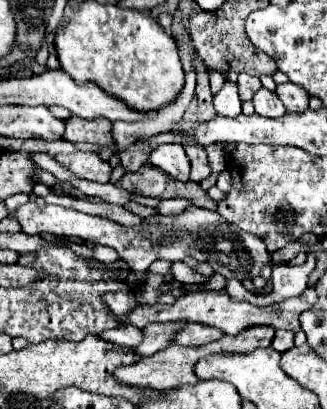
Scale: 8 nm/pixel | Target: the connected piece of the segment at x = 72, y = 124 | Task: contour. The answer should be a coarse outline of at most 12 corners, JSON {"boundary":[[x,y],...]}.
{"boundary":[[107,118],[65,120],[65,140],[111,146]]}

